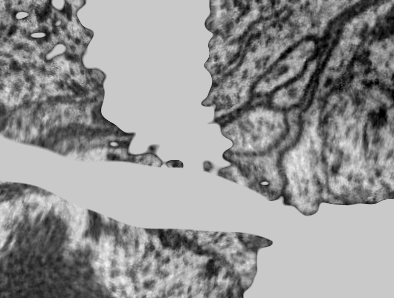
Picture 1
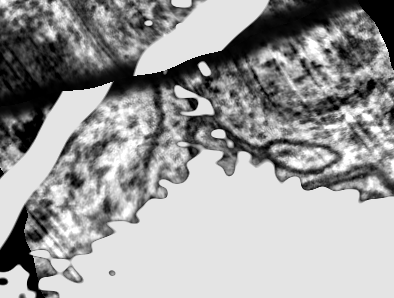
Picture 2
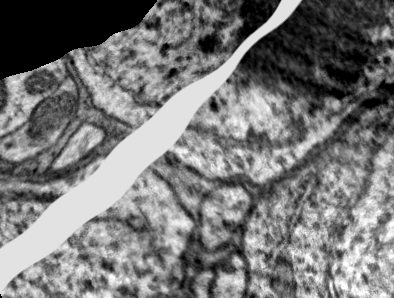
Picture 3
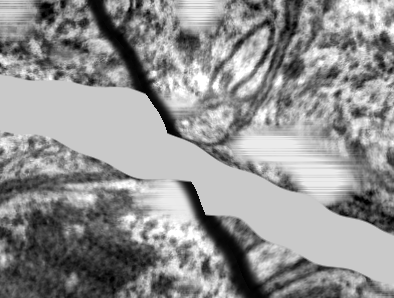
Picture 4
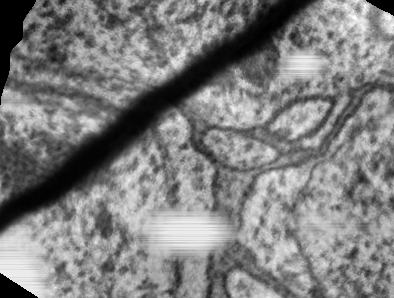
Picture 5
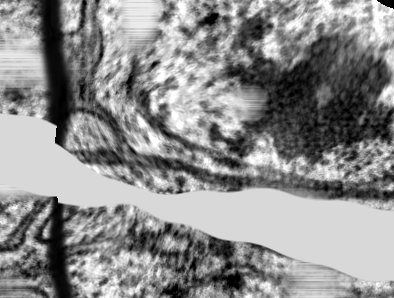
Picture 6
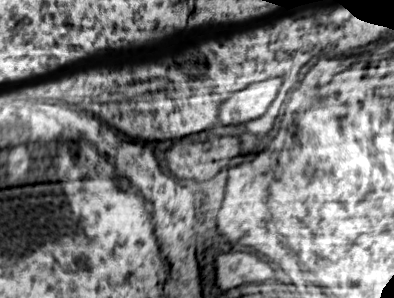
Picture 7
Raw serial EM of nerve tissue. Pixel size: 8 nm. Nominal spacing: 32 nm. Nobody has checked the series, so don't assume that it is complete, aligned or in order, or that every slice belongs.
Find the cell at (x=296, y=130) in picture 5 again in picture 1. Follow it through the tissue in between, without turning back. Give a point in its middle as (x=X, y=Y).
(x=289, y=68)

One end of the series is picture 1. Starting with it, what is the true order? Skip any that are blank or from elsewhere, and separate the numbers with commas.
1, 6, 2, 4, 7, 3, 5

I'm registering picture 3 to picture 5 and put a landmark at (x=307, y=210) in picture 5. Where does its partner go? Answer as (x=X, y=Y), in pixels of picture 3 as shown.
(x=141, y=242)

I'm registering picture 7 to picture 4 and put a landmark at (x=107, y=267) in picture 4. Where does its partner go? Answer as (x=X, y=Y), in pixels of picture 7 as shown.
(x=32, y=218)

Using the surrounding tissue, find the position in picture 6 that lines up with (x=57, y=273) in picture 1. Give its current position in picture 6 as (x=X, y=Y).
(x=286, y=118)

